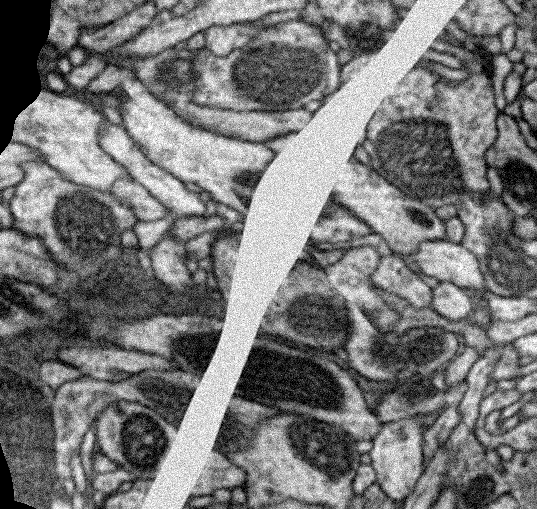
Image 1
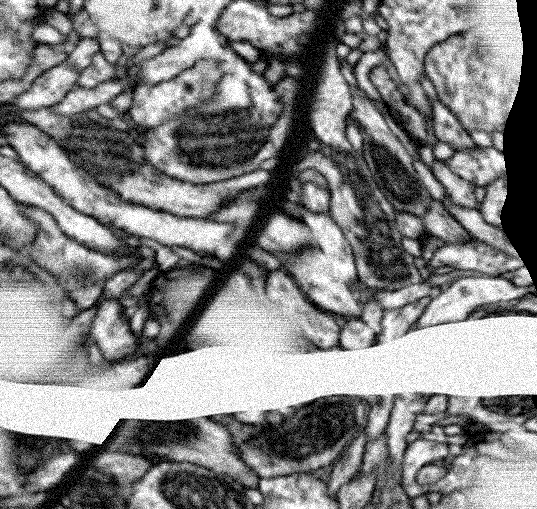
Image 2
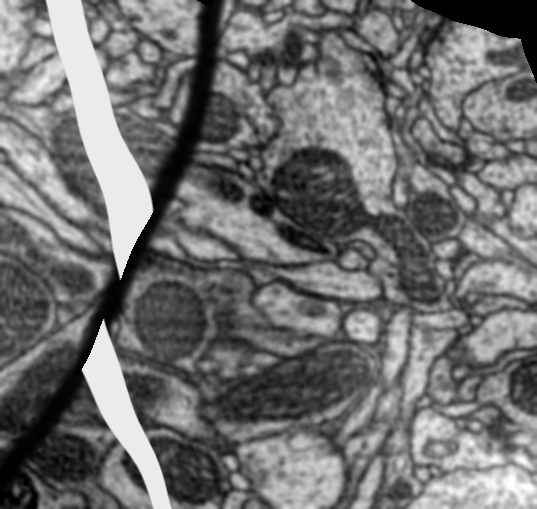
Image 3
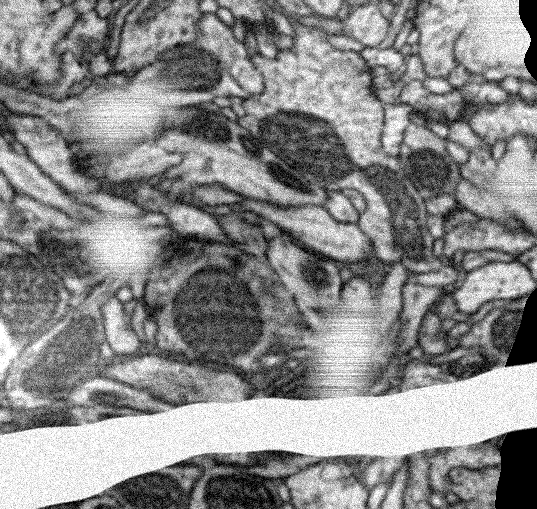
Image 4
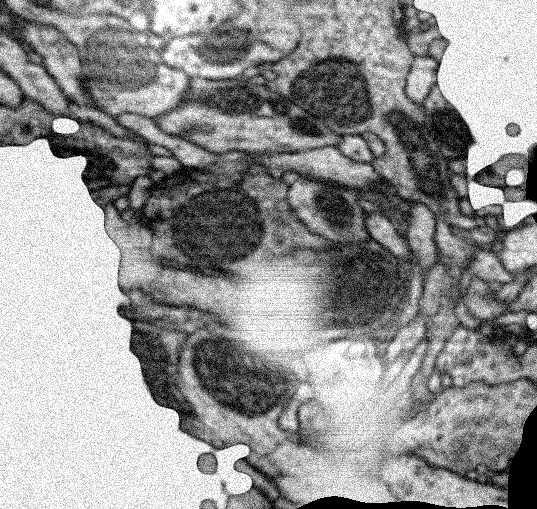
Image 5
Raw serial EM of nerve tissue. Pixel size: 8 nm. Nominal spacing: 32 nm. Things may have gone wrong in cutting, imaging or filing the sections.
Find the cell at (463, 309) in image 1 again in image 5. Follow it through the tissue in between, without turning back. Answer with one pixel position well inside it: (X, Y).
(383, 230)

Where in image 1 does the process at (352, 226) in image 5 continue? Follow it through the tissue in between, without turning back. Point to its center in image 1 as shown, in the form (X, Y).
(392, 276)

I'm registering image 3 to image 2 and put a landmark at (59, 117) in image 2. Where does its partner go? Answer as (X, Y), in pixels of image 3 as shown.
(50, 119)

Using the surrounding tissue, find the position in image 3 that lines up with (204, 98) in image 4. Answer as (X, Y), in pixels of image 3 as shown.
(214, 148)

